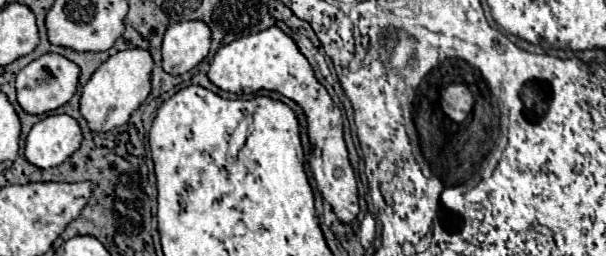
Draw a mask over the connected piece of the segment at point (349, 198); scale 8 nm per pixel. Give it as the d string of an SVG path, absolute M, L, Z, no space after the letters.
M272 26L258 34L242 36L222 46L210 64L208 78L220 90L238 96L250 96L258 90L270 90L294 100L304 110L308 120L308 136L314 148L310 168L314 172L314 180L322 198L332 206L342 224L350 224L358 216L360 208L356 176L350 166L348 150L342 138L342 112L332 102L326 88L316 80L310 62L304 58L290 36L286 36L278 26Z

